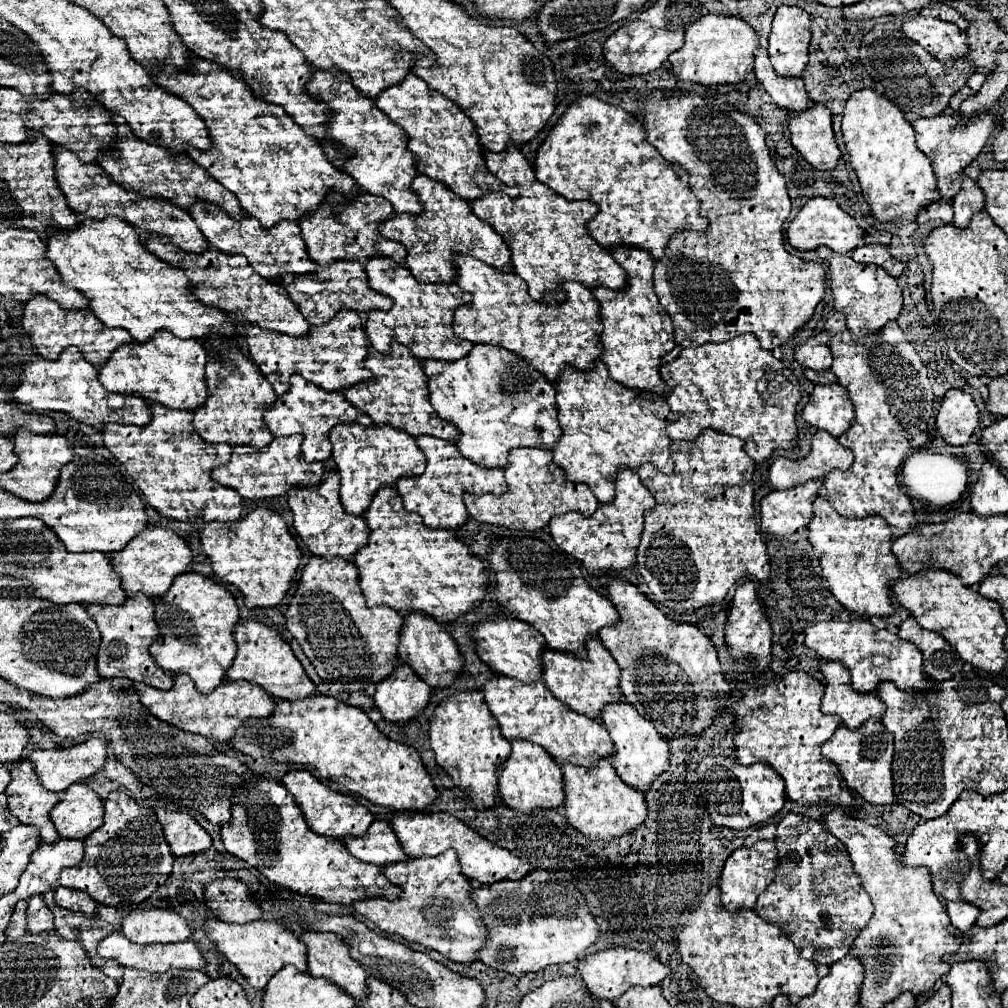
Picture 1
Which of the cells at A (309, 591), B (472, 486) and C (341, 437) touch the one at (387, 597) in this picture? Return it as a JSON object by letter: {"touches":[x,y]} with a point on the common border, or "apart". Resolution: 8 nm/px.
{"A":{"touches":[364,597]},"B":{"touches":[418,513]},"C":{"touches":[374,495]}}

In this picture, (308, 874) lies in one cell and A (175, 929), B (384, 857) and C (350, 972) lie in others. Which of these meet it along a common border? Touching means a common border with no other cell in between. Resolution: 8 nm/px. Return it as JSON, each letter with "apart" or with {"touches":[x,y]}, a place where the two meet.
{"A":"apart","B":{"touches":[358,858]},"C":"apart"}

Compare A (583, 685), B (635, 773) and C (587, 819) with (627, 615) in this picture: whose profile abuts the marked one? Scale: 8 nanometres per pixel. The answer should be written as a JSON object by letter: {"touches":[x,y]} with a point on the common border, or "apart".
{"A":{"touches":[616,664]},"B":{"touches":[646,718]},"C":"apart"}

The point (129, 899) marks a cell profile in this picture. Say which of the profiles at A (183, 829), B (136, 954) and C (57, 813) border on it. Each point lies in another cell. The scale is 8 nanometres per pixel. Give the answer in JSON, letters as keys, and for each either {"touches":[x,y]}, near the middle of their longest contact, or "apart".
{"A":{"touches":[163,832]},"B":"apart","C":{"touches":[102,821]}}

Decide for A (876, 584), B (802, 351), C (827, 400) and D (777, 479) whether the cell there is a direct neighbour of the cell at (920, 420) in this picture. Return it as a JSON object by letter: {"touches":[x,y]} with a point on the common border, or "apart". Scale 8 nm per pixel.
{"A":{"touches":[855,517]},"B":{"touches":[830,351]},"C":{"touches":[852,406]},"D":{"touches":[839,468]}}

